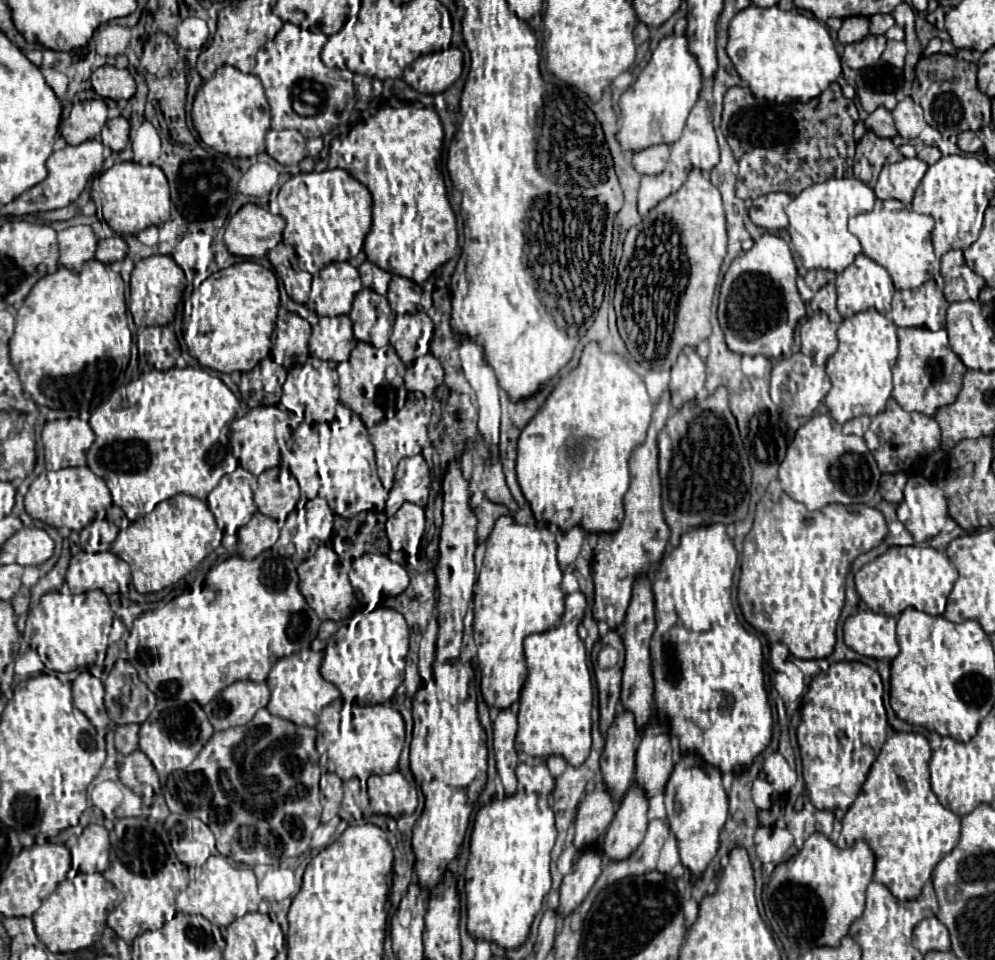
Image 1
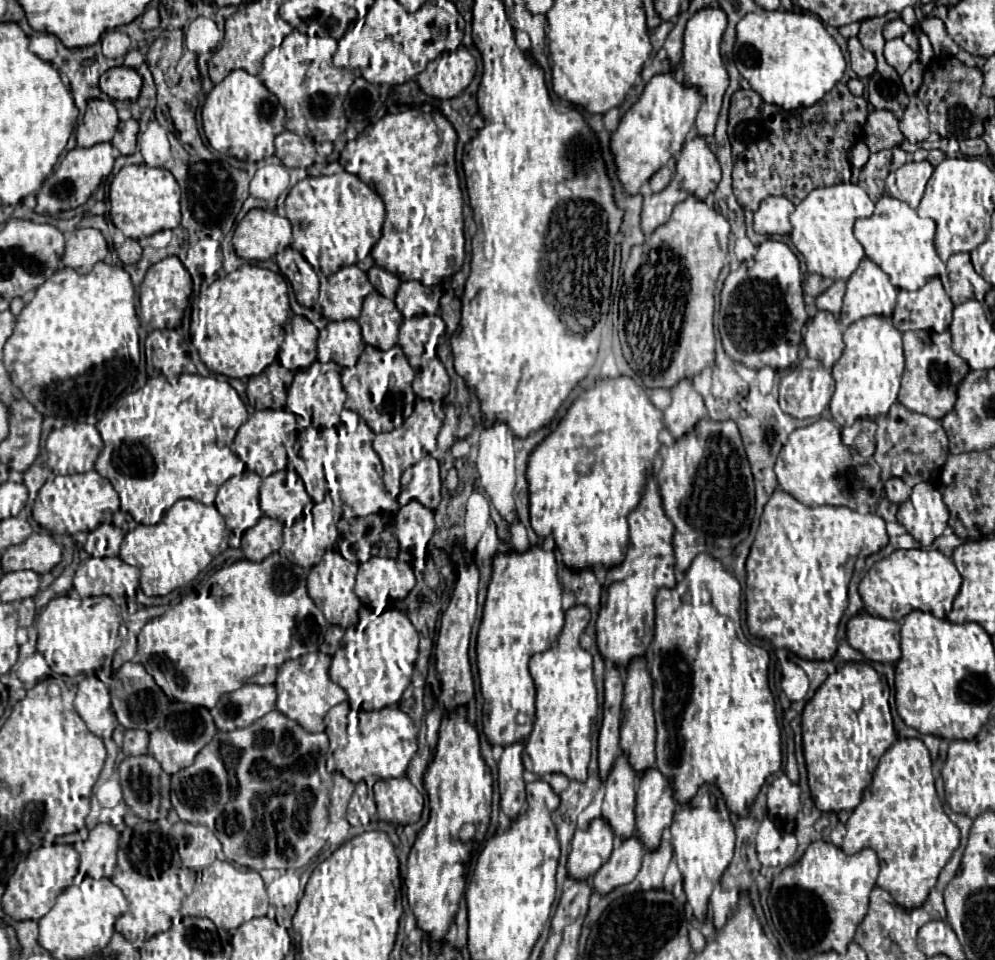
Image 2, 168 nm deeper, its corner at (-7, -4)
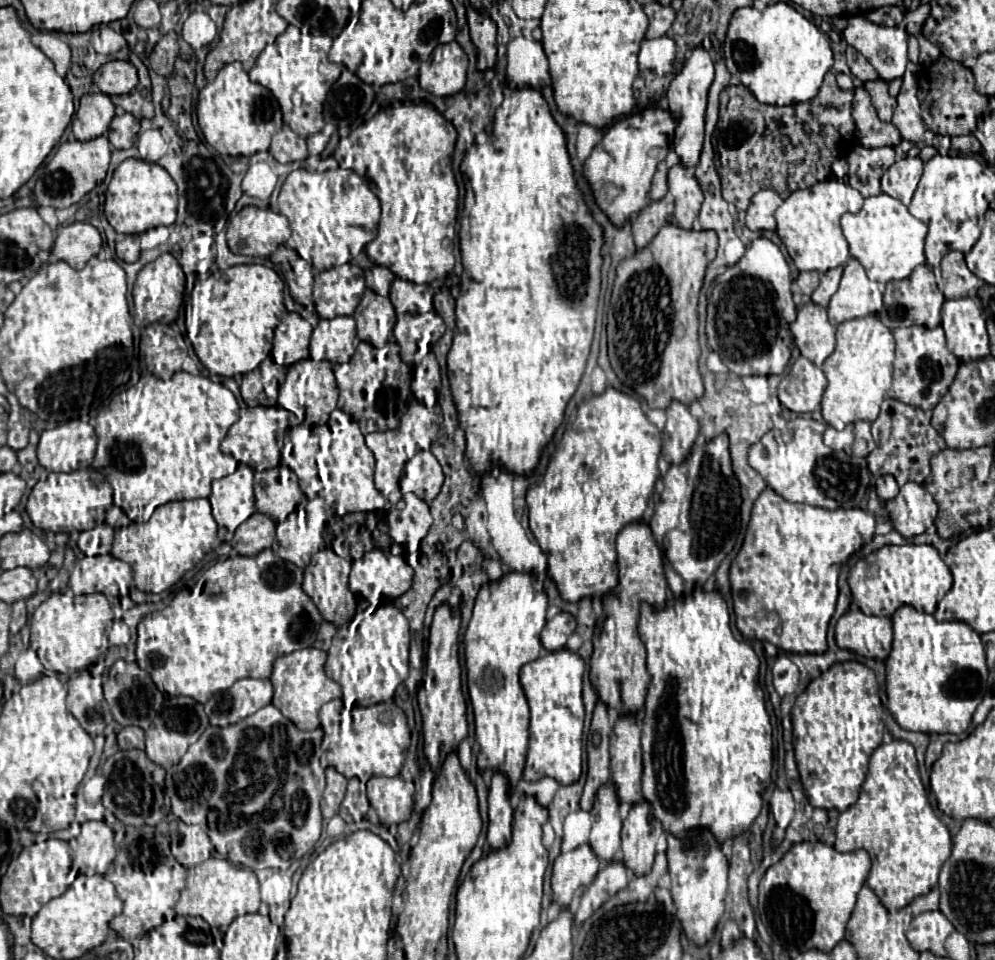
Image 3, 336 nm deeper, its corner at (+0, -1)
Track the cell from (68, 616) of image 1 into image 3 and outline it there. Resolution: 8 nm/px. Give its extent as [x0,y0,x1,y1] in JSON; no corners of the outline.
[30,591,112,673]

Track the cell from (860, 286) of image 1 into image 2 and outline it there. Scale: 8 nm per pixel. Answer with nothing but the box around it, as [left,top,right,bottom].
[841,258,897,326]

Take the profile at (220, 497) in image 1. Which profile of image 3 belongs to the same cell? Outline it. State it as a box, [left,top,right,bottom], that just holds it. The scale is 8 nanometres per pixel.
[208,465,256,533]

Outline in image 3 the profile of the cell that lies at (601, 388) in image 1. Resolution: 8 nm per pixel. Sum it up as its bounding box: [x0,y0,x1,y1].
[526,387,662,601]

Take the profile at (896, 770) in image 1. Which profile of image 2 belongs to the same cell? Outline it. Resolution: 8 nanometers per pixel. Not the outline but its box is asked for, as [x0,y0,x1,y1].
[841,738,959,910]

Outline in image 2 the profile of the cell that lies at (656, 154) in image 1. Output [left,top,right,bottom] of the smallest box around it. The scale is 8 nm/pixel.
[649,166,673,192]

